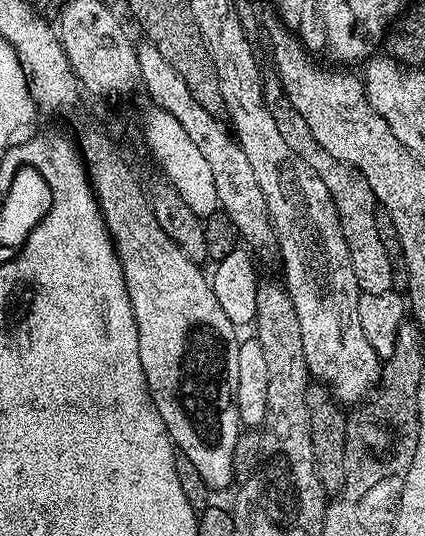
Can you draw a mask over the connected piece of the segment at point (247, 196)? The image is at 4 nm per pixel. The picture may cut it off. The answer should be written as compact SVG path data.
M139 43L137 50L142 75L141 87L146 87L147 94L154 99L153 103L157 107L172 114L172 118L176 118L176 122L184 126L184 131L188 133L188 138L192 138L196 150L200 150L201 156L208 161L212 170L212 182L216 182L216 194L221 211L225 212L228 218L232 218L245 247L255 253L273 253L276 241L274 227L268 214L268 202L264 198L264 190L260 190L260 182L256 182L256 170L252 170L244 150L228 131L227 125L220 122L219 117L204 110L200 103L192 98L184 78L164 60L154 43Z

